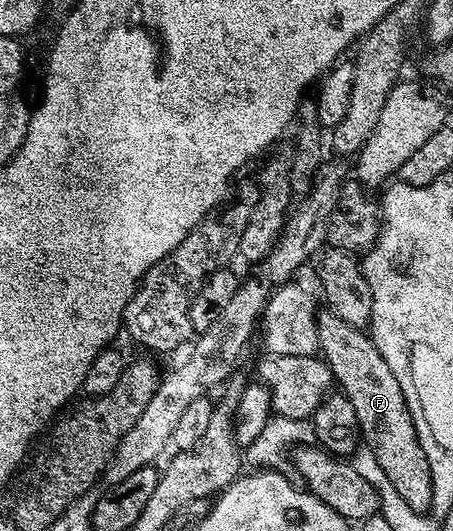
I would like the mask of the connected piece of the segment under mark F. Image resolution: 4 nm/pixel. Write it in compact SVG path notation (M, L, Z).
M329 308L321 309L316 320L319 351L337 385L343 387L343 395L352 402L363 443L372 449L377 464L398 494L397 499L410 509L425 513L433 505L431 468L391 367L363 329L352 326Z

